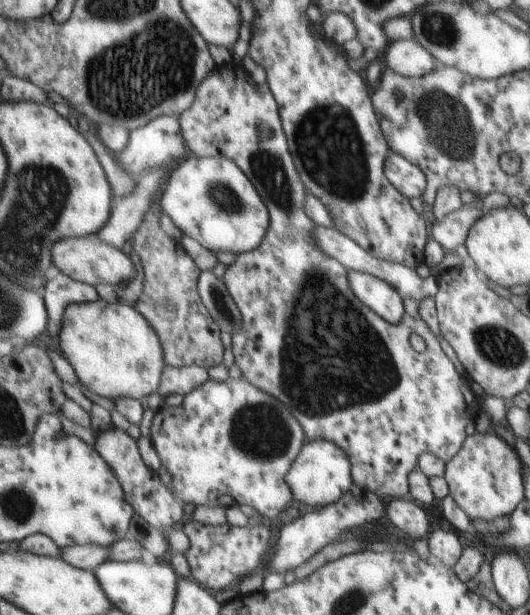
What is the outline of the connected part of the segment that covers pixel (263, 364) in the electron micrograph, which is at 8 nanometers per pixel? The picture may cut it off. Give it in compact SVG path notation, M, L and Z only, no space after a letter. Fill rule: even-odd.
M238 65L234 73L232 69L226 73L212 69L199 83L191 106L178 115L181 136L188 153L200 158L222 156L233 161L250 180L269 215L263 241L256 249L236 255L223 277L226 289L231 291L232 287L227 287L228 271L234 271L230 273L232 279L236 273L246 273L246 277L236 279L236 289L246 297L246 311L254 309L266 321L258 325L243 323L241 333L232 336L233 363L250 385L275 397L292 411L303 428L305 442L332 441L346 453L351 464L352 484L376 491L384 495L385 500L407 498L407 477L415 467L417 457L421 453L432 453L444 464L454 457L463 447L466 425L480 412L481 406L470 389L468 379L458 377L452 361L442 352L435 335L419 314L412 317L406 313L404 337L396 327L384 321L354 295L348 283L348 270L343 264L315 246L311 239L314 223L304 213L304 187L288 153L286 139L280 129L276 99L270 92L266 83L254 84L250 74ZM262 123L271 128L268 139L258 137L258 125ZM248 277L262 277L264 283L250 281ZM410 333L422 337L425 347L421 353L410 347Z

